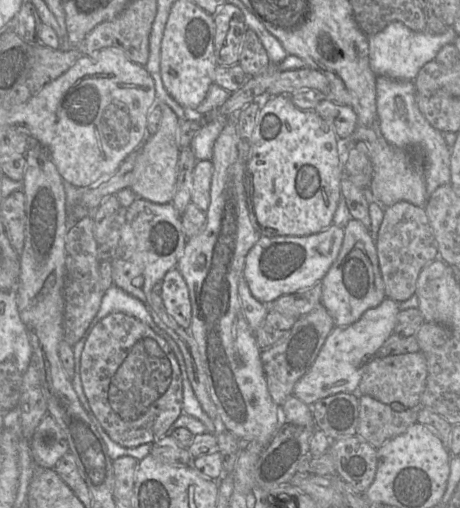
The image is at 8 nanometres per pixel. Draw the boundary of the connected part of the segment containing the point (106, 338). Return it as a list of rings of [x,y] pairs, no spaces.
[[[110,313],[94,326],[82,351],[80,376],[93,413],[122,447],[157,442],[183,413],[182,375],[176,356],[150,326],[125,313]]]

